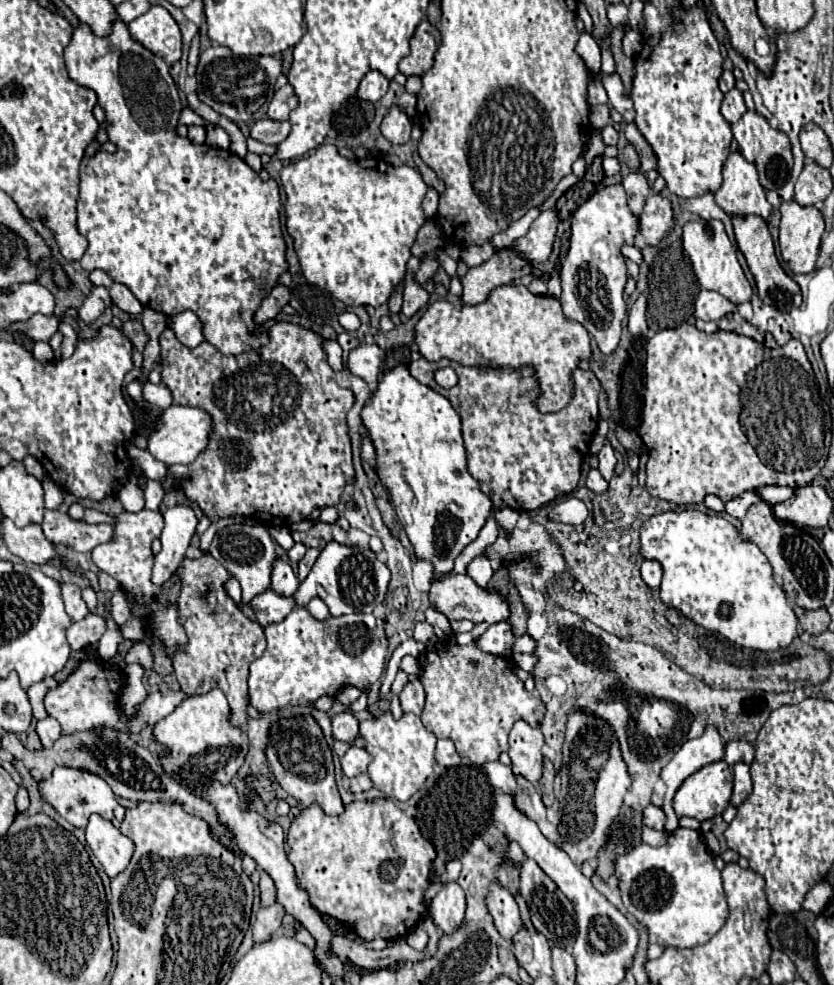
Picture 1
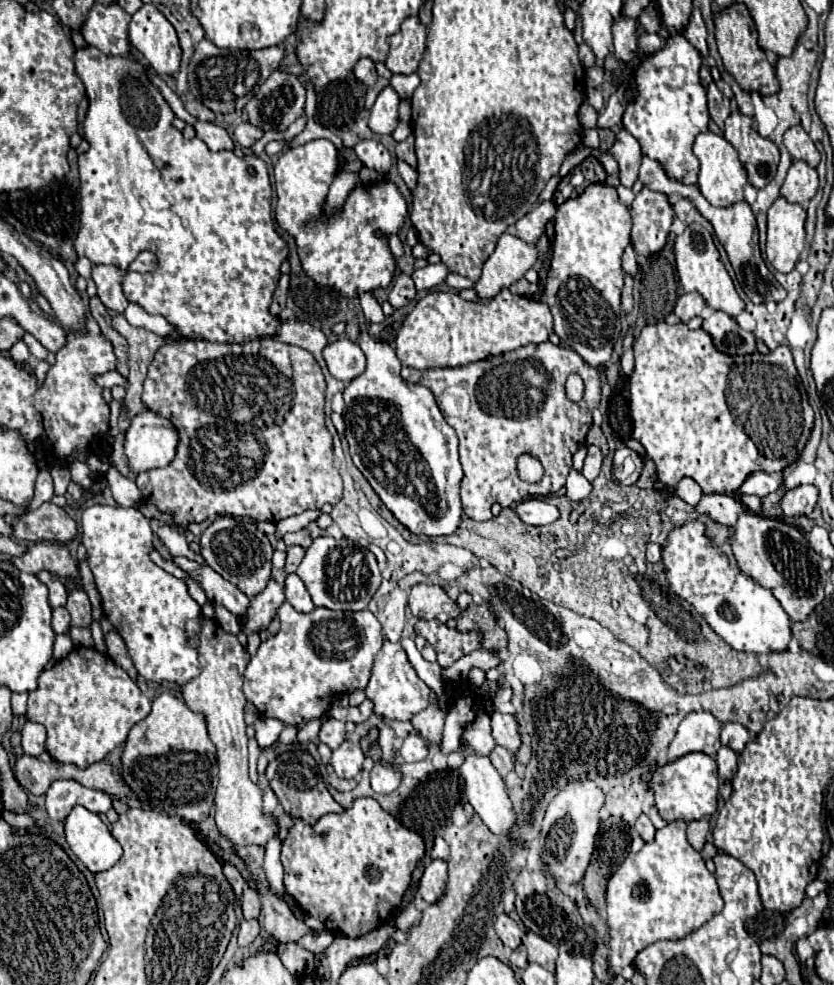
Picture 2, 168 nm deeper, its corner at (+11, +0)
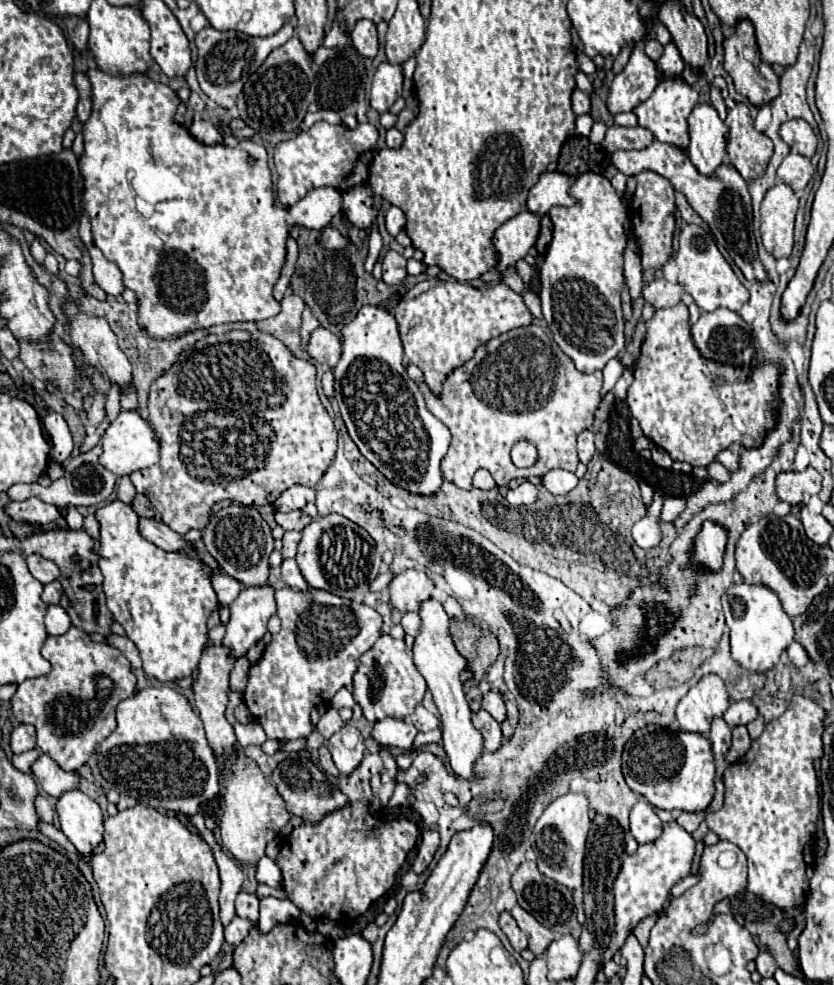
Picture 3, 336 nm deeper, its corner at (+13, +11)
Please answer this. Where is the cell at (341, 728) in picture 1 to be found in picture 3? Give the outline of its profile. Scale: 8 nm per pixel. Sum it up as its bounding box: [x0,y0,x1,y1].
[317,708,343,740]

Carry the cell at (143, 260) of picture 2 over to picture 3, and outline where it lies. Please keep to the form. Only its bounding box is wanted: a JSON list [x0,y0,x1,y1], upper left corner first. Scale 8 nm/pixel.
[89,246,125,296]

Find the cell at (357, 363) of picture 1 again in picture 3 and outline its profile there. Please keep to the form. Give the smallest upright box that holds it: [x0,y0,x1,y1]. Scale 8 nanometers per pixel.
[307,328,341,366]

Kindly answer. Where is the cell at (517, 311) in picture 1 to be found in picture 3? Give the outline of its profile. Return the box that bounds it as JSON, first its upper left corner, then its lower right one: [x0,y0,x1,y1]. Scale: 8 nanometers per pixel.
[393,278,533,394]

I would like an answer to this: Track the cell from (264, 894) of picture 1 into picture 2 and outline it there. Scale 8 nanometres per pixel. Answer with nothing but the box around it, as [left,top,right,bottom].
[241,887,261,919]

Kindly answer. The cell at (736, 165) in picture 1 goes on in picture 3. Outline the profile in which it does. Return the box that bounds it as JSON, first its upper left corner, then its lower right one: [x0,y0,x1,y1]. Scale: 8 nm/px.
[689,104,729,176]

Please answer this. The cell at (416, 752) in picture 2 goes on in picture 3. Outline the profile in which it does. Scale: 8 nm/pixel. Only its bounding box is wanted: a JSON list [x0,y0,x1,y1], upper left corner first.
[371,718,417,748]

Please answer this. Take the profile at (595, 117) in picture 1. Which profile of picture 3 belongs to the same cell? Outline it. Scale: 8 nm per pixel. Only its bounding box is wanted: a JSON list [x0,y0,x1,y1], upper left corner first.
[573,88,591,116]

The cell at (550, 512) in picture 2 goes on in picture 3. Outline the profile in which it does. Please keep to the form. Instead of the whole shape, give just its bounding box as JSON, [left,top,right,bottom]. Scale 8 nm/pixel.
[507,482,539,506]

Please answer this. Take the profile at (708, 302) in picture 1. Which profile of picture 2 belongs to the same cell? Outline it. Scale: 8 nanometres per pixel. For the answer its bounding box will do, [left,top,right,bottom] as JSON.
[673,293,705,323]

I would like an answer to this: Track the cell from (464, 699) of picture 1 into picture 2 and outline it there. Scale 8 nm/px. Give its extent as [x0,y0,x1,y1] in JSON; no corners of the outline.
[411,695,447,745]

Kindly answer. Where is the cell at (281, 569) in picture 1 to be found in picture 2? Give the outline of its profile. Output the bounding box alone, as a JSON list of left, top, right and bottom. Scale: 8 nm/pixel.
[243,581,285,635]

